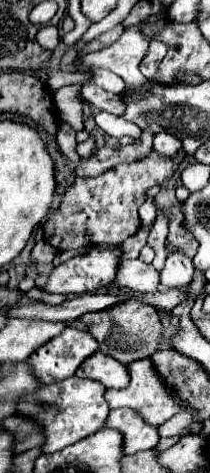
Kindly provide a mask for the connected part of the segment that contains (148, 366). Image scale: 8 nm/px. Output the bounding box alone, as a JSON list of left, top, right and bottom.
[105,358,185,426]

